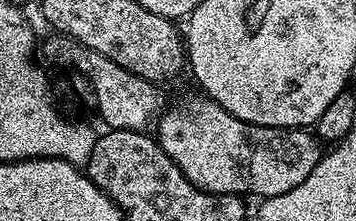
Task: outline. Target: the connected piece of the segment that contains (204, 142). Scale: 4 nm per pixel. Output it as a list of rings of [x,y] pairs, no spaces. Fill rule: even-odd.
[[[198,96],[158,119],[157,141],[194,186],[210,194],[256,194],[262,200],[297,188],[317,168],[325,153],[310,129],[269,128],[237,120],[212,98]]]

